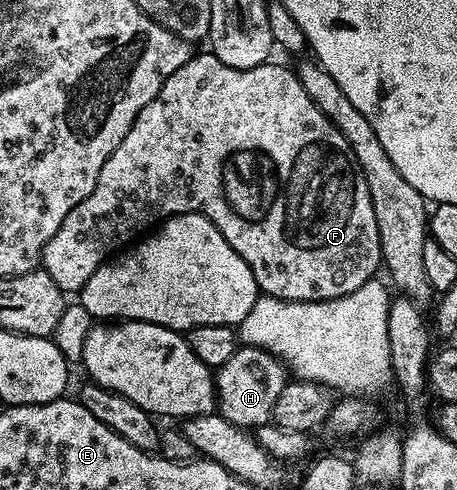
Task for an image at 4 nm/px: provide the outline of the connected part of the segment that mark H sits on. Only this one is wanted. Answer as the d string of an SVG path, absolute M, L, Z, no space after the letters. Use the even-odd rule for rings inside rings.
M241 345L226 365L215 368L218 414L234 425L255 429L273 422L272 414L282 389L290 382L289 372L276 356L257 347Z

